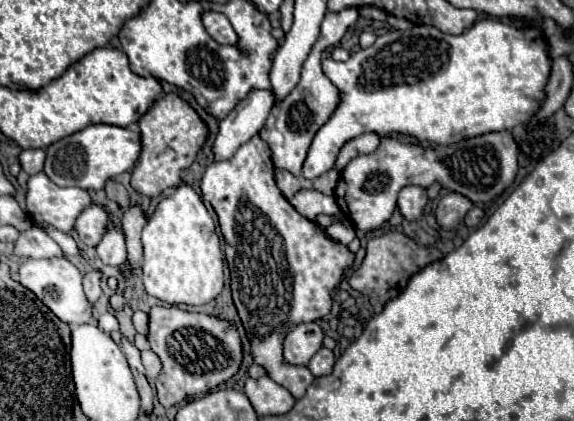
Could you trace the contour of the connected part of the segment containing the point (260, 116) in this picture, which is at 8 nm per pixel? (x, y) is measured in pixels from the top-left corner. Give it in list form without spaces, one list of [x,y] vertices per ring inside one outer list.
[[[257,89],[255,93],[249,93],[223,121],[219,121],[219,131],[211,145],[215,161],[231,159],[243,143],[259,133],[273,105],[275,97],[271,97],[271,91]]]

